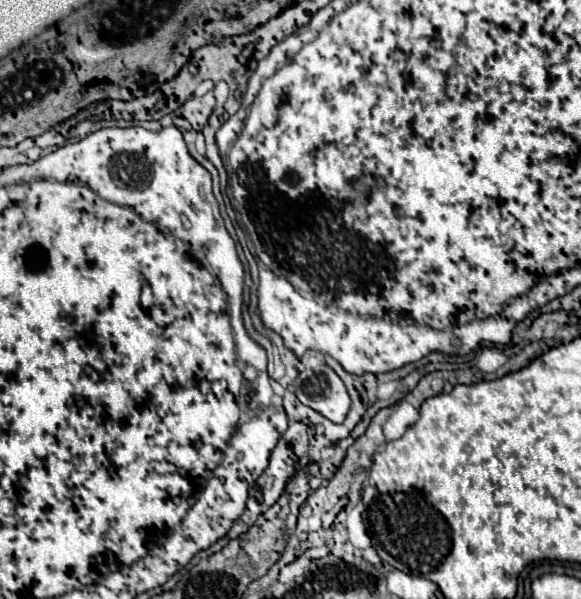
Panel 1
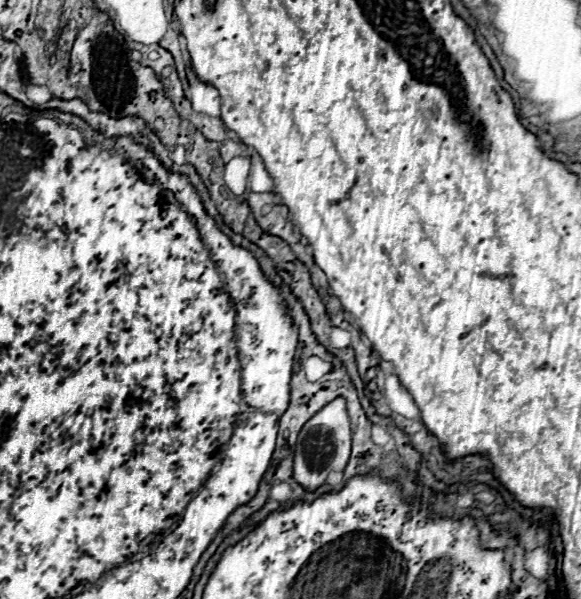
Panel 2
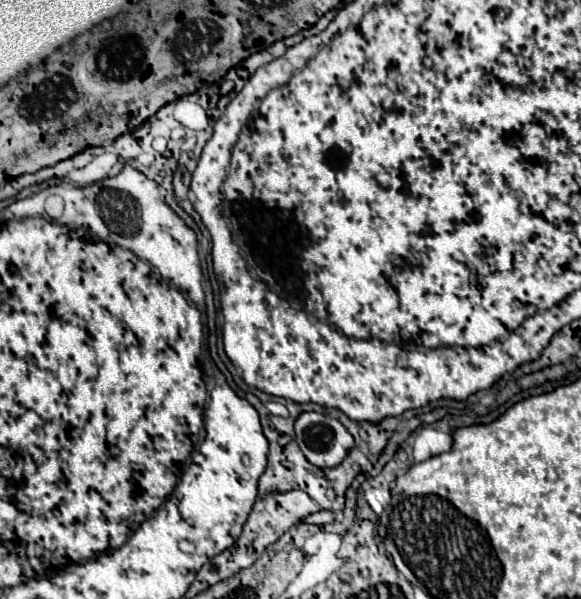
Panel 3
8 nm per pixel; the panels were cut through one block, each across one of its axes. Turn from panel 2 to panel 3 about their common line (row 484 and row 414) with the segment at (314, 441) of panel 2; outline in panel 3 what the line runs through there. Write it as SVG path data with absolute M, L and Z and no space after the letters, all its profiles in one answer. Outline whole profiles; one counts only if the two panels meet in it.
M304 412L296 420L296 442L306 460L322 470L338 466L354 446L350 432L330 416Z

